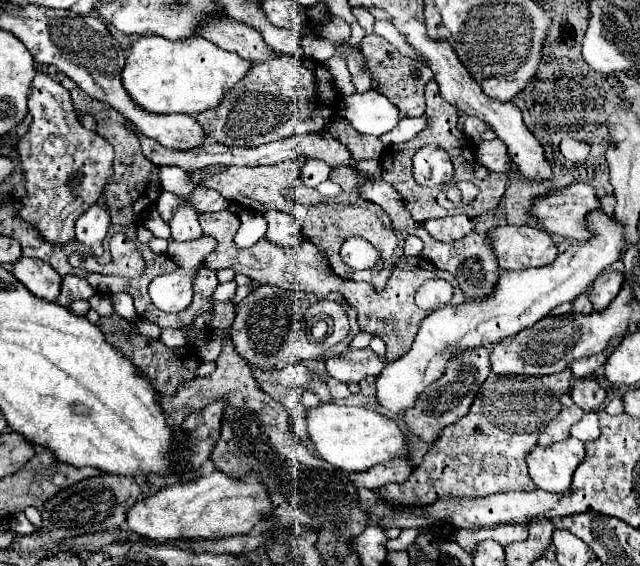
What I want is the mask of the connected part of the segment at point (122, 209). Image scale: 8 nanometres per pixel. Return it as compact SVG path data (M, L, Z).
M81 88L71 90L71 98L73 98L73 106L75 106L77 114L93 114L97 118L99 136L103 136L115 148L115 160L113 160L115 176L107 184L105 198L103 198L103 204L111 216L111 224L139 226L141 222L133 222L133 218L141 220L143 214L155 206L159 192L163 192L161 180L157 176L159 168L155 168L155 164L151 164L151 160L147 160L143 156L141 146L139 146L139 138L123 124L125 118L119 112L113 112L113 108L109 104L103 104L99 100L91 100L91 96L87 96Z

